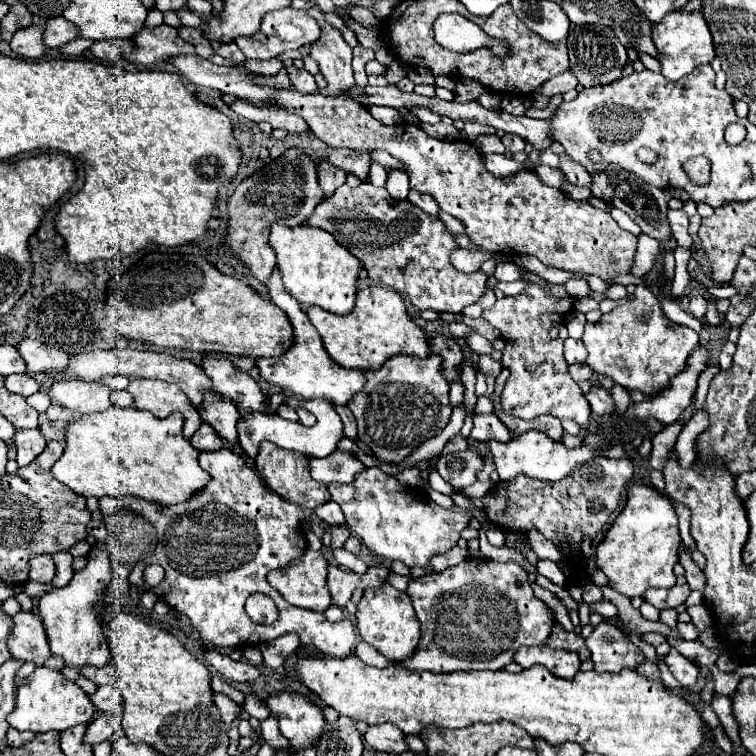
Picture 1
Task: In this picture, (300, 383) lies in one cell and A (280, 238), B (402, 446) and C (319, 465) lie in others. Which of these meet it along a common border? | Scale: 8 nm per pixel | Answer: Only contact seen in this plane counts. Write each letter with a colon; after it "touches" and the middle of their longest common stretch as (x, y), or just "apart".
A: touches (286, 289)
B: touches (360, 389)
C: apart

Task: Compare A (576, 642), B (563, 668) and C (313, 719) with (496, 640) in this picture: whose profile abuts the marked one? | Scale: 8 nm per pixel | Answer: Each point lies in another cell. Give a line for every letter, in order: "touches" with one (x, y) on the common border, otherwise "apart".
A: touches (550, 634)
B: touches (525, 645)
C: apart

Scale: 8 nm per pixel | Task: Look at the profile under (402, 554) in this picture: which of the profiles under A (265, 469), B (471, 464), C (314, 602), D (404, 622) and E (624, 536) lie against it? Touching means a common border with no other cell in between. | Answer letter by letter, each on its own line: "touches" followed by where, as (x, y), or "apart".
A: touches (328, 492)
B: apart
C: apart
D: apart
E: apart

